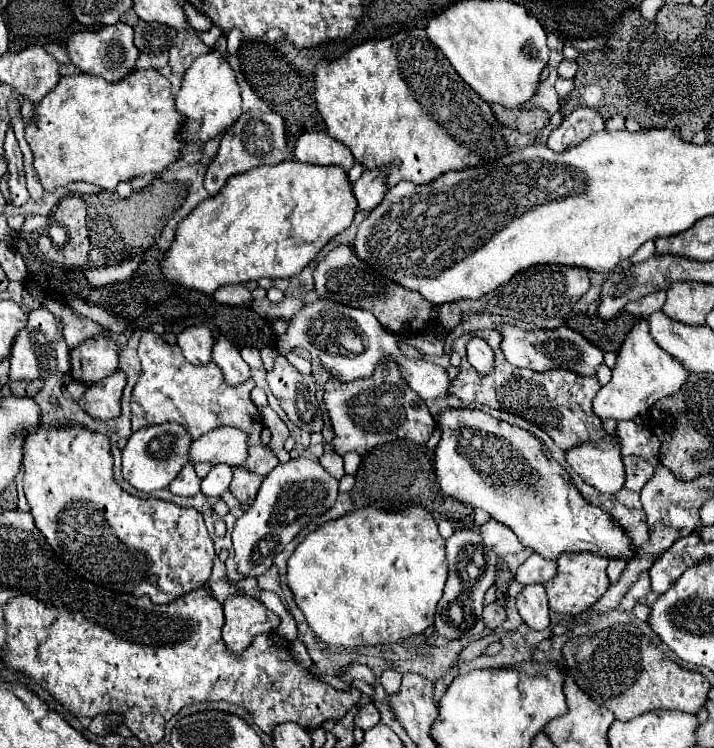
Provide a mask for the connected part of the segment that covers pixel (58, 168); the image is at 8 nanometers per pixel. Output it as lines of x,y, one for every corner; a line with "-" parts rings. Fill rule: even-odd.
136,69
116,83
78,73
62,77
62,83
34,107
26,141
46,191
70,181
86,181
116,191
120,181
132,181
144,173
162,173
180,159
184,147
180,141
182,117
174,107
170,81
156,69

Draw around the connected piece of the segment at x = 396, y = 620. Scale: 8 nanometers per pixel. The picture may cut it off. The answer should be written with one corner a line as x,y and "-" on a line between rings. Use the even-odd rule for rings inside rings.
372,507
356,509
352,513
346,513
340,519
324,523
322,527
318,527
310,535
306,535
306,539
296,547
296,551
288,559
288,585
294,593
294,599
296,599
298,607
302,609
302,613
306,615
306,621
308,621
310,629
328,647
336,647
336,645
338,647
360,647
360,645
396,643
404,637
424,633
434,623
436,603
442,597
446,575
448,575
448,565
446,565
446,555
444,555
444,539
438,533
436,519
424,507
414,507
414,509
406,509
406,511
398,511
398,513
386,513
386,511
378,511
378,509
372,509

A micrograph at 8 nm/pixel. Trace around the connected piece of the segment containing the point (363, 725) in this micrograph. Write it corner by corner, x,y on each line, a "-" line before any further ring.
368,703
368,705
360,707
358,713
356,713
356,717
354,717
354,725
360,727
360,729
364,729
364,731
370,729
370,727
374,727
374,725
378,725
378,723
380,723
380,713
378,713
378,709
376,709
374,703

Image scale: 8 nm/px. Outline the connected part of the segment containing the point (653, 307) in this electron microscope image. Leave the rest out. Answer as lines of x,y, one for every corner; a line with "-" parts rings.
654,291
650,295
644,295
642,299
636,299
636,301
630,301
626,305
626,311
636,315
636,317
648,317
650,313
658,311
666,301
666,291

